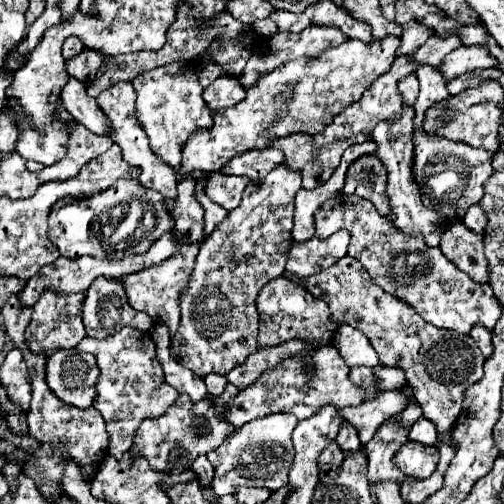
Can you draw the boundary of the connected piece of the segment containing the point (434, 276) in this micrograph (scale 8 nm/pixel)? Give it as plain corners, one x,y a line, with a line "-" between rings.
339,193
315,211
315,225
315,235
321,239
333,235
339,229
347,229
351,233
349,255
361,261
361,265
381,289
403,299
435,327
469,333
473,325
483,325
493,331
493,325
501,317
501,301
493,297
489,283
473,283
471,277
453,267
453,263
439,249
425,245
425,239
405,237
401,229
393,229
393,221
379,215
373,203
367,199

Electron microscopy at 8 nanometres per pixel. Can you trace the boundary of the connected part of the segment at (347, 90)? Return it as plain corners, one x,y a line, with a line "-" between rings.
383,37
371,43
349,39
333,49
325,49
317,59
301,57
287,61
281,69
273,69
273,73
265,73
257,85
247,89
245,101
229,109
219,109
213,115
213,129
197,129
189,135
183,149
181,173
219,171
229,159
249,149
265,149
269,141
277,137
289,137
299,131
309,135
321,133
337,113
357,101
357,97
389,69
399,47
399,37

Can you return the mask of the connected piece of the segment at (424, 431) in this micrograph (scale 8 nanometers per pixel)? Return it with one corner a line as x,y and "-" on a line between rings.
421,417
421,421
417,421
417,425
413,425
413,429
409,431
409,439
425,445
433,445
437,443
437,427
433,425
433,421

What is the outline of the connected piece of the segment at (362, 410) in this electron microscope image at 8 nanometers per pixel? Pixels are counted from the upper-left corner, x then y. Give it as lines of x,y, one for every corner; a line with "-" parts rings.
391,389
377,393
373,401
363,401
363,405
339,409
339,415
359,429
359,439
363,443
369,443
381,423
401,413
401,409
405,409
405,393
401,393
401,389

